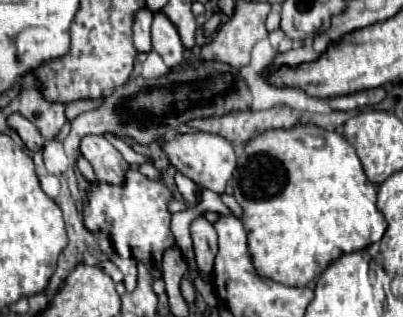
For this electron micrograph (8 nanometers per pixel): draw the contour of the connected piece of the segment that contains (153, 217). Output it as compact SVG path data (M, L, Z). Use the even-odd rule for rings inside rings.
M129 171L125 185L109 185L109 183L93 183L87 189L87 203L83 209L83 221L89 231L105 231L115 239L115 251L121 257L135 257L143 263L157 261L161 263L163 253L175 245L175 237L169 229L171 213L167 211L167 203L173 197L171 191L163 185L163 181L151 181L139 171Z

